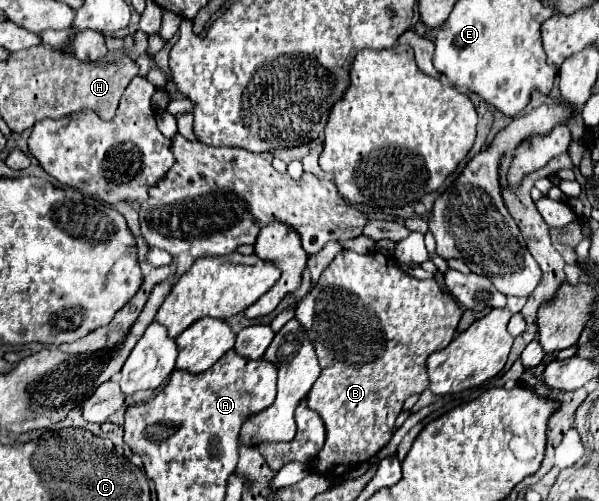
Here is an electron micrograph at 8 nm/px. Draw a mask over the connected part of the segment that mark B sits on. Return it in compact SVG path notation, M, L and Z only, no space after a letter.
M344 250L340 256L336 256L336 260L322 272L318 284L308 292L308 296L298 304L296 308L296 320L304 326L306 334L308 334L308 340L312 342L314 350L316 350L316 356L318 356L318 362L320 362L320 376L318 380L314 382L312 390L308 392L306 396L306 406L316 410L324 424L326 424L326 444L324 448L320 450L318 458L314 460L314 470L320 472L322 476L326 478L334 478L334 476L342 476L342 472L346 472L350 466L354 464L360 464L360 462L366 462L370 460L376 452L380 452L380 448L384 448L390 438L392 438L392 428L394 428L394 420L396 416L402 412L402 404L406 402L406 398L410 398L412 394L422 394L426 388L428 388L428 374L426 374L426 360L432 352L436 350L442 350L444 346L450 344L450 340L454 338L454 332L456 332L456 326L460 322L460 316L462 316L462 310L458 308L456 300L452 300L452 296L448 296L448 292L442 292L442 288L438 286L436 280L416 280L416 278L410 278L408 274L404 274L392 258L386 258L384 254L380 252L374 252L374 254L356 254L352 250Z

